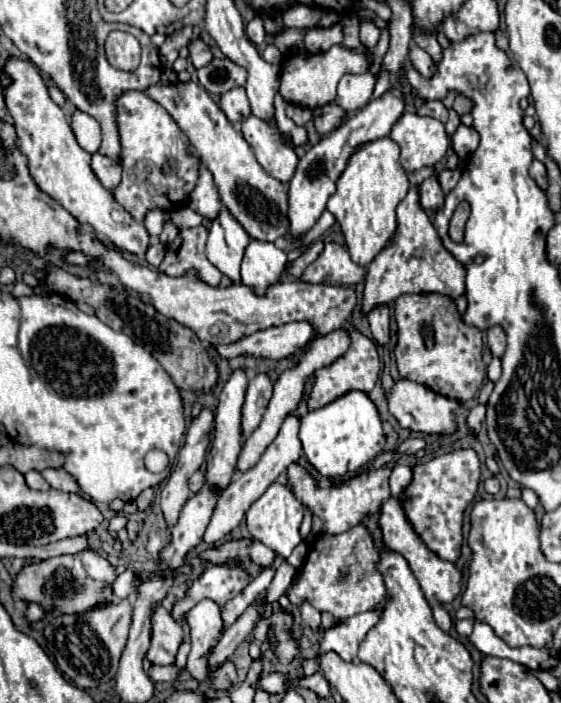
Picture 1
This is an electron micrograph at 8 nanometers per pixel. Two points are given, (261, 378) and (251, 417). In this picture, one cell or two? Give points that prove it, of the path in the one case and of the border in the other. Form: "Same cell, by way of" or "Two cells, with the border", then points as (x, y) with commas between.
Same cell, by way of (249, 412)

